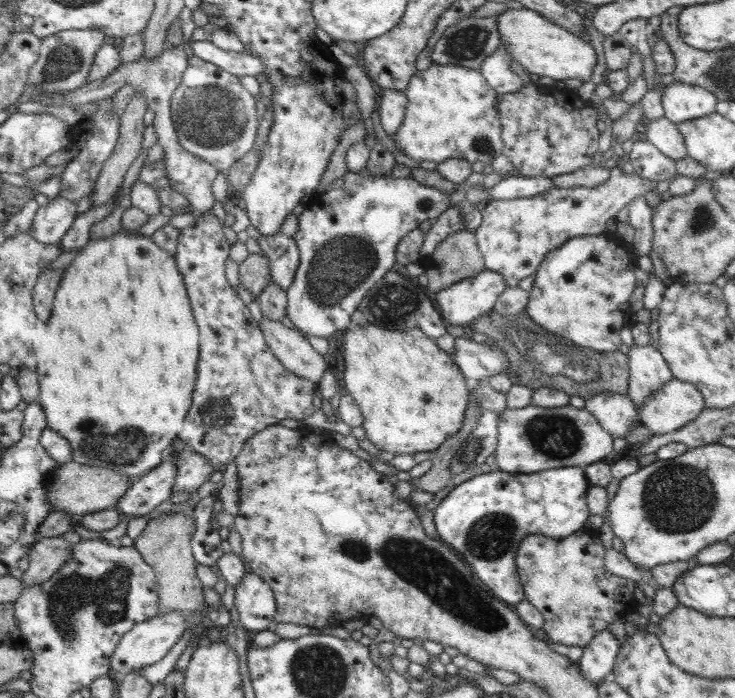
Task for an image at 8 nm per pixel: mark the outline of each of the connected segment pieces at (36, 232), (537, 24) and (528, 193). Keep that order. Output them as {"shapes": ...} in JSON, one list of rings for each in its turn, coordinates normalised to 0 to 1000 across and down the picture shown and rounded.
{"shapes":[[[[82,279],[54,295],[44,315],[41,337],[60,351],[79,350],[103,315],[103,291]]],[[[717,11],[690,13],[675,24],[675,37],[680,46],[682,63],[691,79],[716,103],[747,109],[754,115],[786,112],[792,117],[803,115],[803,109],[811,95],[811,77],[807,69],[784,49],[773,46],[746,32],[736,20]]],[[[699,252],[688,254],[675,264],[669,269],[664,269],[664,278],[667,284],[672,287],[691,287],[701,284],[718,284],[740,277],[746,271],[751,271],[754,266],[754,258],[746,252],[716,254],[716,252]]]]}

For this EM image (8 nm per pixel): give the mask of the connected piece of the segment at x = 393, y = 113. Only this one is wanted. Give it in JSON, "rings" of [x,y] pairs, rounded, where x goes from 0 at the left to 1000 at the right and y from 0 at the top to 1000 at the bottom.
{"rings":[[[521,128],[514,130],[518,136],[518,149],[514,158],[517,175],[527,192],[537,195],[547,179],[554,153],[551,130]]]}

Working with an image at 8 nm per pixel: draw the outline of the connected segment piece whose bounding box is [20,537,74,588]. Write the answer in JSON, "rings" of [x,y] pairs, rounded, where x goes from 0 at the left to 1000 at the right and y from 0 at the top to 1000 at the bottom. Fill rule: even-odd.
{"rings":[[[57,769],[49,775],[38,792],[39,809],[30,822],[31,842],[63,834],[90,807],[98,795],[98,779],[82,769]]]}

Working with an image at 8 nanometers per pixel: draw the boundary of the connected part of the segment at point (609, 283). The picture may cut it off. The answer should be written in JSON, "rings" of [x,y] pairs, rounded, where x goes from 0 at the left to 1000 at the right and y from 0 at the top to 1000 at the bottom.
{"rings":[[[816,334],[812,337],[795,337],[793,340],[781,340],[773,342],[769,350],[762,354],[755,355],[750,361],[743,364],[740,374],[733,380],[731,390],[727,394],[727,410],[721,415],[721,427],[718,427],[718,437],[713,444],[716,454],[724,461],[729,461],[736,471],[743,471],[747,476],[758,479],[758,481],[773,484],[778,491],[784,491],[786,496],[795,496],[805,501],[812,501],[814,504],[830,504],[841,503],[844,494],[846,493],[846,486],[844,486],[844,474],[850,468],[852,464],[852,444],[857,441],[857,426],[867,411],[864,398],[864,385],[867,384],[865,365],[857,354],[839,354],[835,347],[831,347],[826,340],[824,334]]]}

